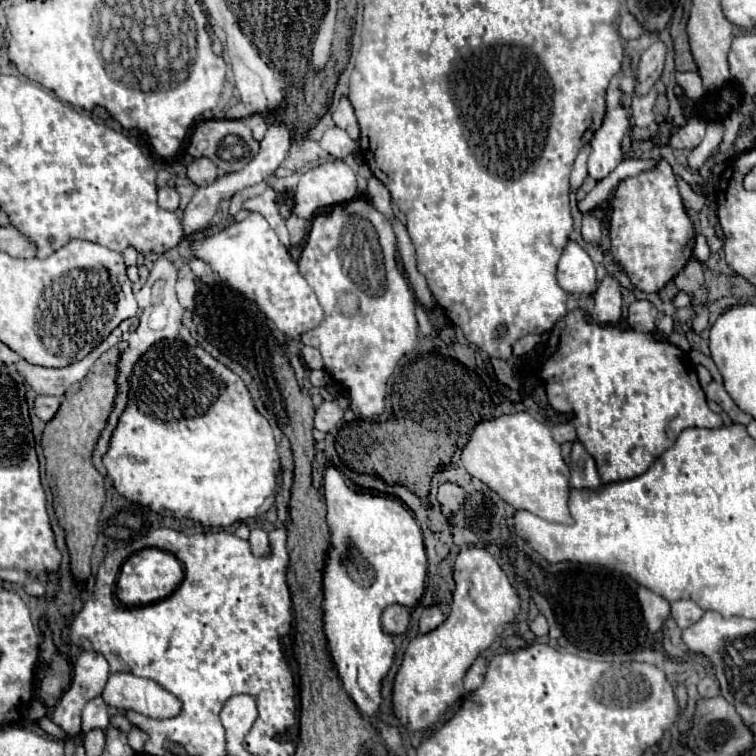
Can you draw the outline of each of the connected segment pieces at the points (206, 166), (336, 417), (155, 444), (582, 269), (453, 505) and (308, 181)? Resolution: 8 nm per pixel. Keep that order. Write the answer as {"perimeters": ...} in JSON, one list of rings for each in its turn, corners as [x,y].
{"perimeters":[[[[206,157],[194,159],[194,161],[188,165],[188,177],[190,177],[190,181],[192,181],[194,185],[198,185],[198,187],[210,185],[210,183],[218,177],[218,167],[216,167],[210,159],[206,159]]],[[[324,401],[314,415],[314,427],[320,431],[330,431],[332,427],[338,425],[338,421],[342,421],[342,409],[334,403],[334,401]]],[[[182,339],[158,341],[138,359],[130,375],[128,405],[102,459],[112,485],[122,497],[160,515],[184,513],[205,528],[228,527],[266,513],[276,499],[276,479],[280,473],[272,427],[256,411],[244,381],[202,347],[186,345]]],[[[568,241],[568,245],[564,247],[556,267],[556,279],[558,285],[572,295],[596,291],[598,279],[596,279],[594,263],[576,241]]],[[[446,481],[438,487],[438,495],[436,495],[436,501],[440,505],[440,511],[442,515],[448,519],[448,525],[452,525],[452,517],[454,513],[466,503],[466,491],[452,483],[452,481]]],[[[326,161],[300,177],[292,213],[300,219],[312,219],[318,207],[346,203],[356,195],[356,173],[344,161]]]]}

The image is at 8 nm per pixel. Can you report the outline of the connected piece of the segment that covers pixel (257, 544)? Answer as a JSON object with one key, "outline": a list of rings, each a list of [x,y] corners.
{"outline":[[[252,529],[248,541],[250,541],[250,545],[252,545],[252,553],[256,553],[256,555],[264,555],[264,553],[270,551],[268,535],[266,535],[262,529]]]}

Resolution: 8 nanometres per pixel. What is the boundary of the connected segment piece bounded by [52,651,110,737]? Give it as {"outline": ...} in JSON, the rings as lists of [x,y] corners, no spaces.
{"outline":[[[82,651],[74,663],[72,683],[60,697],[52,713],[52,721],[60,725],[70,737],[81,732],[81,715],[84,705],[102,695],[102,689],[110,677],[110,667],[104,655]]]}

